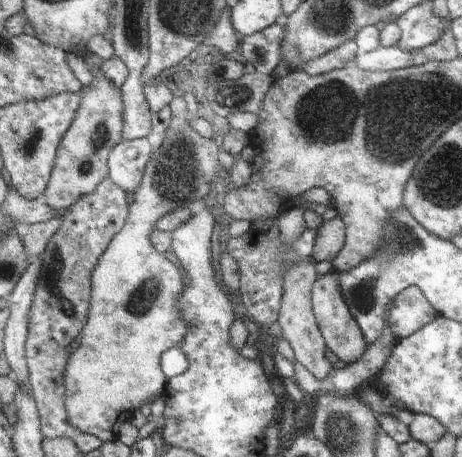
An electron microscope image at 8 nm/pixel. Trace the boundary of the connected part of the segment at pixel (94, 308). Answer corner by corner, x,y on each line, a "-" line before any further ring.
144,79
142,90
152,112
157,112
164,106
170,105
172,110
172,124
166,130
166,137
162,144
153,149
153,154
146,165
145,174
141,185
134,192
132,202
129,206
129,218
122,226
120,233
110,241
109,248
102,253
94,274
90,278
90,312
86,326
79,334
78,346
72,349
69,364
65,370
66,386
66,412
68,412
70,424
76,426
84,434
92,434
102,439
112,440
112,434
119,430
112,430
116,416
138,410
154,396
164,393
168,379
161,369
161,355
169,348
180,346
185,341
188,324
182,318
178,310
182,292
186,289
186,278
182,272
176,272
174,262
170,262
156,247
150,239
150,234
156,229
156,224
162,216
178,210
188,208
190,204
198,199
205,199
208,194
210,180
216,176
216,168
220,164
218,152
222,150
238,158
241,150
248,144
246,133
233,130
226,134
222,148
218,144
204,144
206,140
192,128
188,118
188,108
184,104
183,95
174,95
162,84
152,84
154,79

